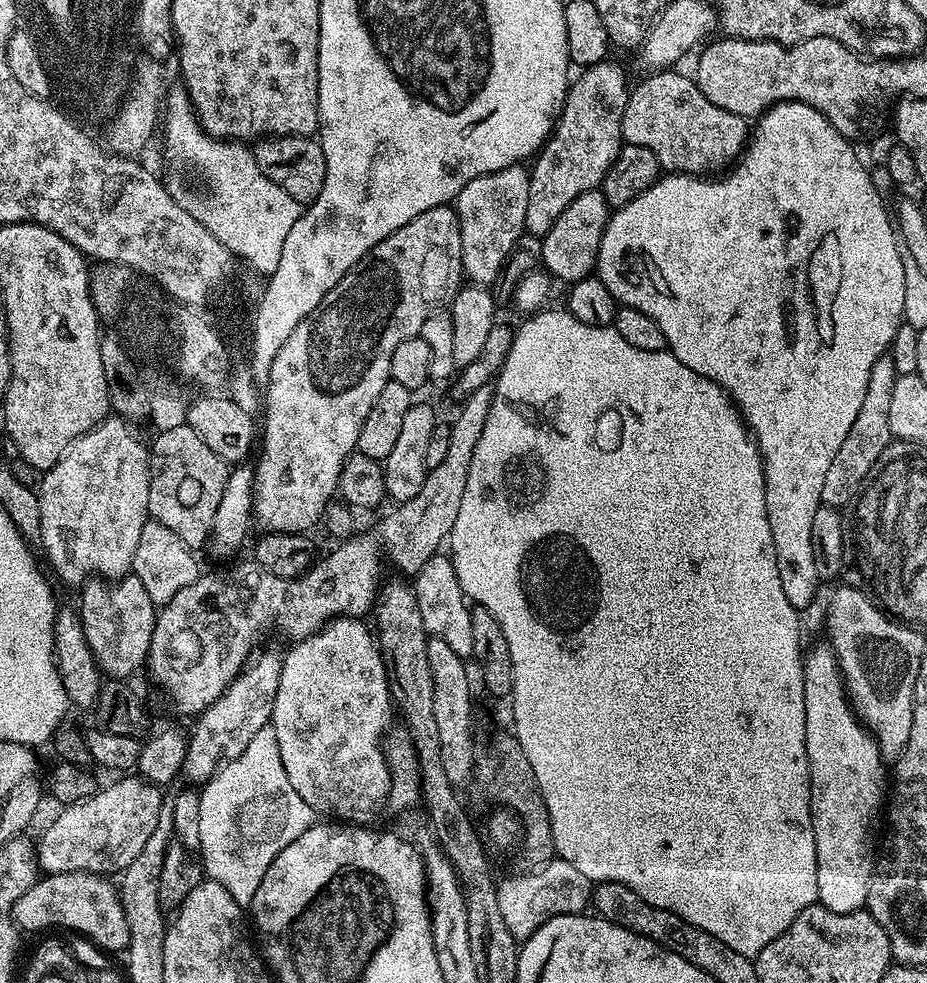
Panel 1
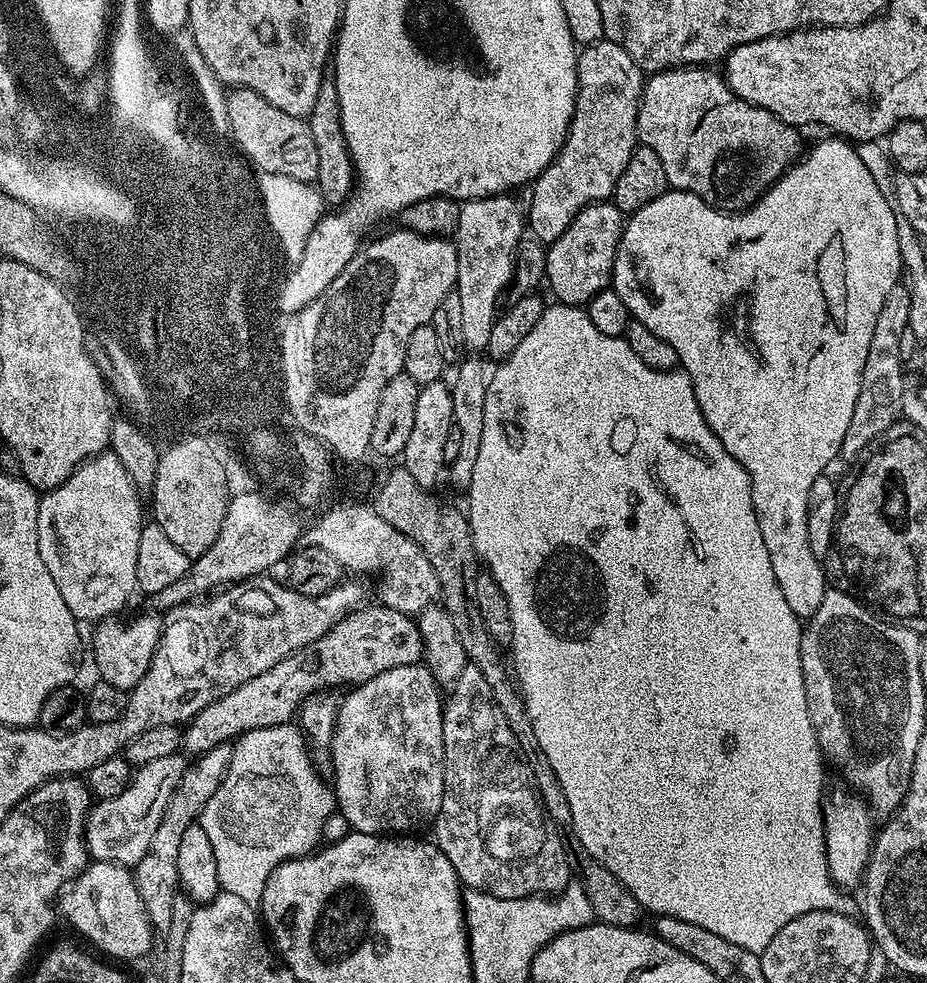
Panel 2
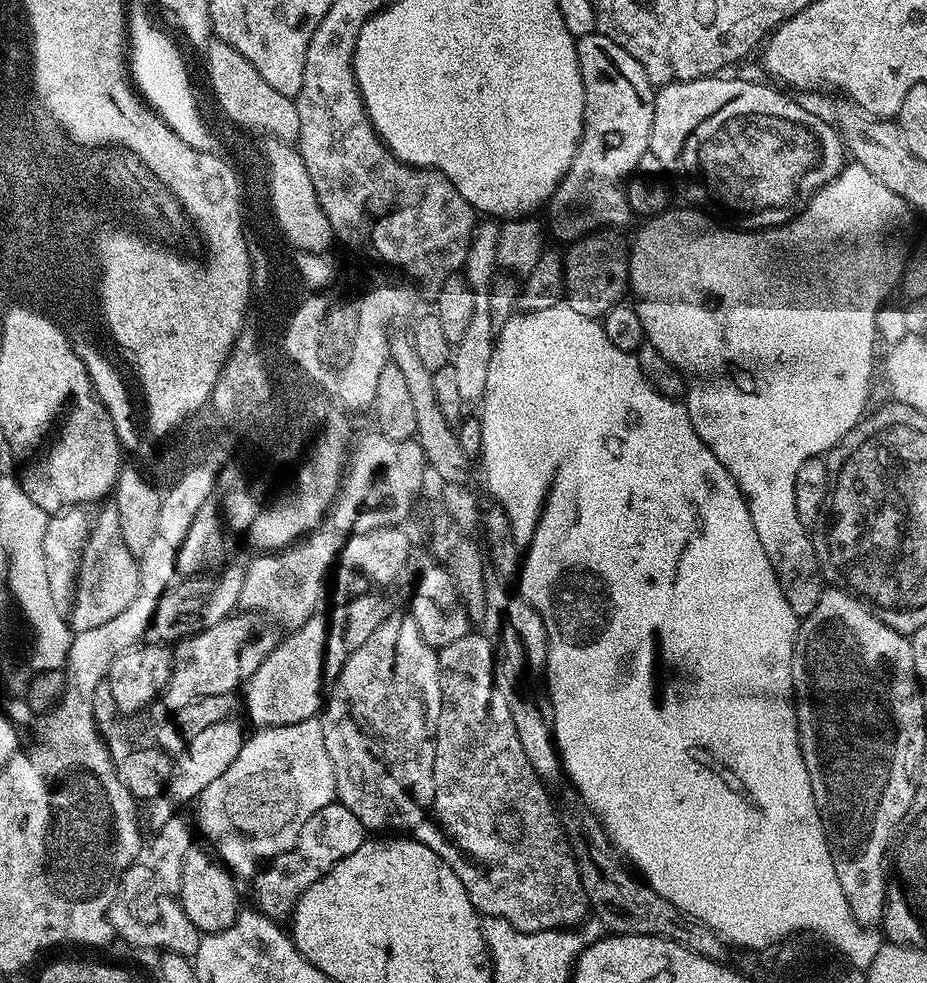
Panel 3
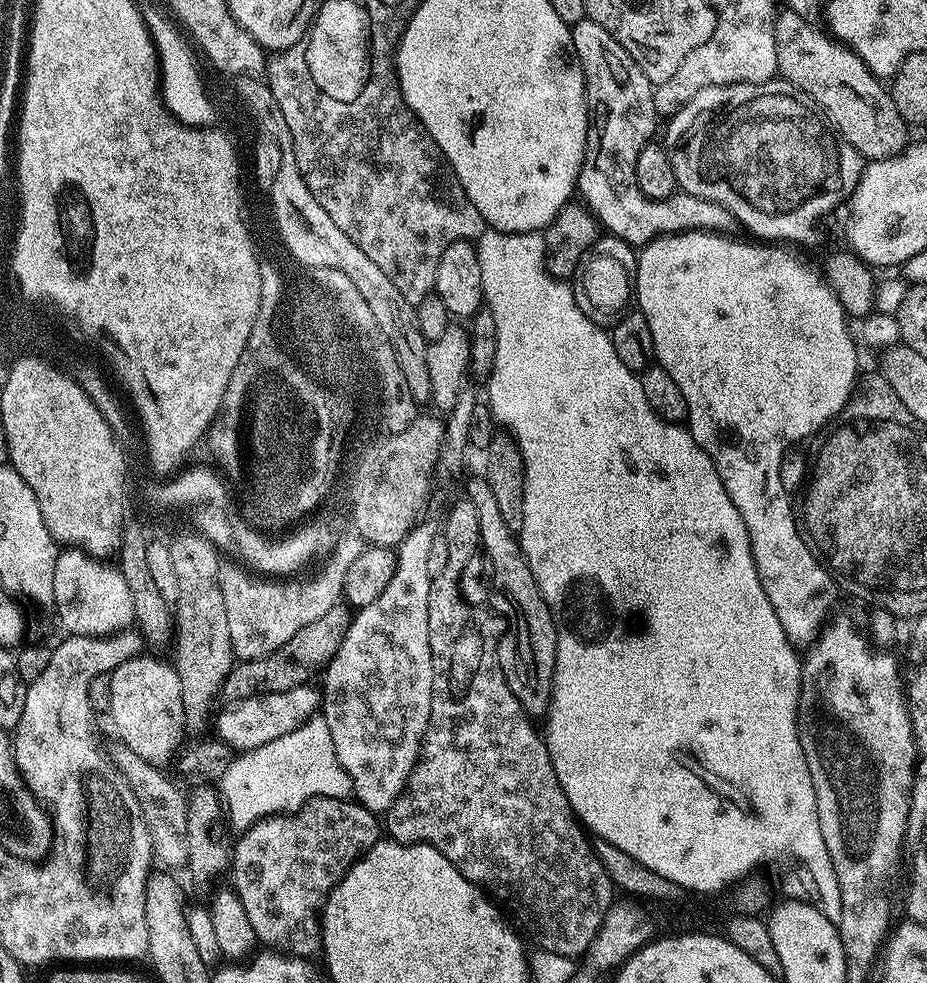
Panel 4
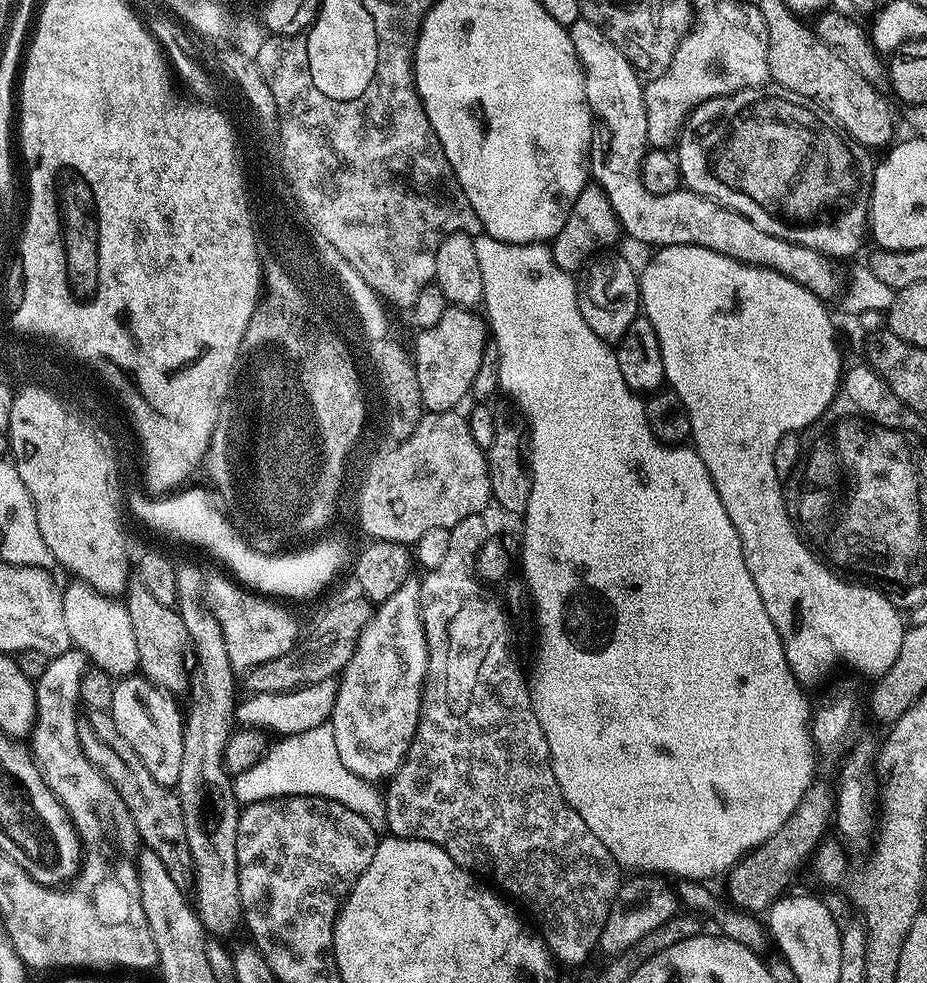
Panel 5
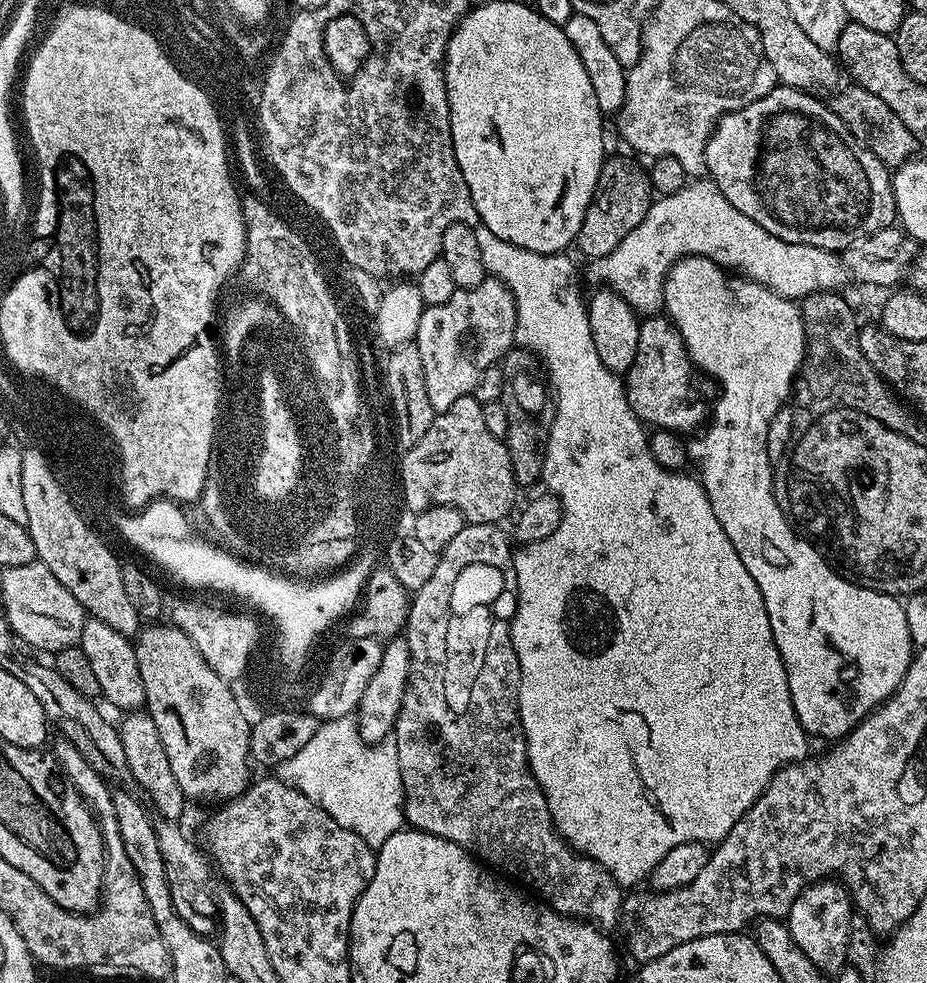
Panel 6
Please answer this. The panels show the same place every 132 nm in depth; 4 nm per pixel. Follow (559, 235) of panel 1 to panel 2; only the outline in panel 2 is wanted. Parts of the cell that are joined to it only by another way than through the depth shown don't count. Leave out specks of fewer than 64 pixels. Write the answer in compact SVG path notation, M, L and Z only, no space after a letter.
M611 202L591 204L576 215L574 222L566 226L557 240L547 245L543 279L559 303L569 306L587 305L594 294L611 285L614 258L625 223L625 213L616 209Z

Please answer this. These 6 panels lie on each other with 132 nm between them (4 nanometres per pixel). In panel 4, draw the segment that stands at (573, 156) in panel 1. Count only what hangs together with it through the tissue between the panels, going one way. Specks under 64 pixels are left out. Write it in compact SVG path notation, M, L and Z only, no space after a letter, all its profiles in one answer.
M585 18L582 22L571 25L572 37L574 38L574 50L584 72L584 91L588 98L590 109L590 123L588 126L588 145L584 151L584 164L580 167L580 173L576 179L576 192L582 201L583 207L587 208L596 218L597 225L605 233L617 236L619 240L629 246L643 246L660 236L670 236L673 232L719 232L731 233L737 227L733 216L722 206L705 200L689 199L688 220L680 220L680 208L672 200L651 200L638 190L638 178L634 178L634 166L638 162L638 154L653 139L656 132L656 120L658 113L654 106L654 86L642 74L638 62L598 26L598 22Z

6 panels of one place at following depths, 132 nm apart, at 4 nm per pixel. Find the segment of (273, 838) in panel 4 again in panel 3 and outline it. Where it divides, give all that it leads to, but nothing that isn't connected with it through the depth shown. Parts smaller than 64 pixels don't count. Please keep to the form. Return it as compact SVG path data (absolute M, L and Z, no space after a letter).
M339 802L322 806L322 810L318 810L318 814L314 814L314 818L310 818L306 822L306 826L302 826L295 846L280 856L272 857L257 871L250 884L252 896L256 899L255 911L261 912L263 916L269 916L271 920L277 922L287 921L291 917L292 911L296 909L298 898L302 898L302 894L306 894L306 890L310 890L310 886L314 886L314 882L318 882L318 878L325 876L339 860L346 858L346 854L354 854L354 850L358 850L358 846L362 846L365 839L366 830L362 826L362 822L358 822L358 818L354 818L354 810L346 810L346 806Z

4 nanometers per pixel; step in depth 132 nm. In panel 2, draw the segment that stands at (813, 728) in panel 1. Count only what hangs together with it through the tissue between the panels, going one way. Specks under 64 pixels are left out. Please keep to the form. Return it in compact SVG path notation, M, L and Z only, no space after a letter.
M831 789L830 795L824 801L824 853L832 880L844 890L861 883L864 871L868 868L868 856L872 853L874 813L868 806L868 801L861 798L855 791Z

